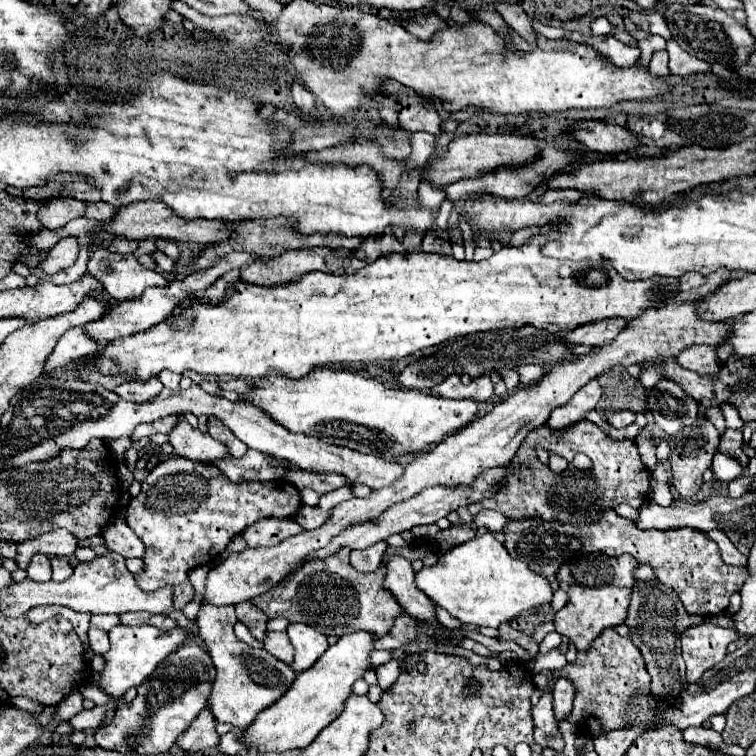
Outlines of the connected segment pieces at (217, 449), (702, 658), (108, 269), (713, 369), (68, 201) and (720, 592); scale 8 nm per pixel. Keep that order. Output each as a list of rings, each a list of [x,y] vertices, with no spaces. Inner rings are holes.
[[[178,414],[178,422],[170,430],[168,442],[172,444],[176,454],[190,458],[190,460],[202,460],[202,458],[214,460],[214,456],[228,456],[226,448],[222,448],[218,440],[210,438],[208,434],[200,430],[194,430],[182,414]]]
[[[710,622],[686,628],[680,636],[686,678],[698,678],[702,672],[718,664],[726,656],[729,643],[737,639],[734,630],[720,628]]]
[[[98,248],[90,254],[88,272],[98,276],[104,290],[114,300],[132,299],[142,295],[148,287],[165,287],[168,281],[154,270],[146,270],[138,260],[128,254],[112,254],[106,248]]]
[[[694,346],[686,348],[686,352],[680,352],[678,364],[686,370],[692,370],[700,376],[716,376],[720,372],[718,356],[712,346]]]
[[[56,198],[38,210],[38,220],[44,222],[44,226],[50,230],[58,230],[66,226],[70,220],[82,216],[84,210],[86,210],[84,202],[72,198]]]
[[[606,510],[598,520],[590,520],[590,524],[572,526],[560,522],[546,522],[542,518],[524,518],[524,520],[508,520],[504,526],[506,534],[506,550],[512,558],[524,562],[534,574],[544,576],[550,584],[556,584],[556,570],[562,562],[570,560],[574,552],[590,554],[600,552],[606,556],[632,554],[640,564],[648,562],[656,574],[656,578],[664,584],[670,584],[688,614],[720,614],[728,608],[730,596],[742,588],[746,582],[748,570],[738,566],[724,564],[720,556],[720,548],[714,540],[710,540],[704,532],[696,528],[674,528],[674,530],[640,530],[634,528],[632,520],[618,516],[614,510]]]

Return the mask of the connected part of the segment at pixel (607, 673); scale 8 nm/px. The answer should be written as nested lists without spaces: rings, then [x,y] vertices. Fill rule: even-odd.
[[[606,628],[602,634],[598,634],[594,644],[590,644],[586,652],[578,652],[574,662],[568,662],[560,670],[552,670],[550,676],[554,680],[568,678],[574,684],[574,710],[568,720],[582,726],[584,718],[584,732],[588,738],[592,738],[598,732],[622,728],[630,696],[636,690],[642,692],[642,688],[650,688],[650,676],[644,668],[642,654],[638,652],[638,648],[634,648],[634,644],[628,638],[618,636],[614,628]],[[600,712],[604,714],[604,724]]]

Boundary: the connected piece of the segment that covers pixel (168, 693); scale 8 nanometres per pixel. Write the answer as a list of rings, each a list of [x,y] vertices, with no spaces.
[[[182,644],[166,656],[156,670],[138,686],[138,696],[116,710],[112,724],[98,728],[94,738],[104,750],[136,752],[136,754],[164,754],[172,748],[176,738],[190,726],[194,716],[206,706],[206,696],[214,682],[214,664],[210,654],[196,644]]]

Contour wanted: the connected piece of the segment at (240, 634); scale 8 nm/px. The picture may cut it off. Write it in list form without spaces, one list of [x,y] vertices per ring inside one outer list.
[[[238,621],[234,626],[234,632],[239,640],[250,644],[251,647],[260,648],[262,644],[258,642],[251,634],[248,628],[242,624],[242,622]]]

